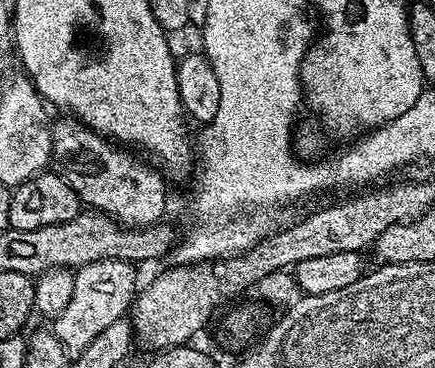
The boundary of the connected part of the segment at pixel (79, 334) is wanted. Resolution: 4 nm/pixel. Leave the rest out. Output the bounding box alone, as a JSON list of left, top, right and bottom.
[52,258,139,352]

